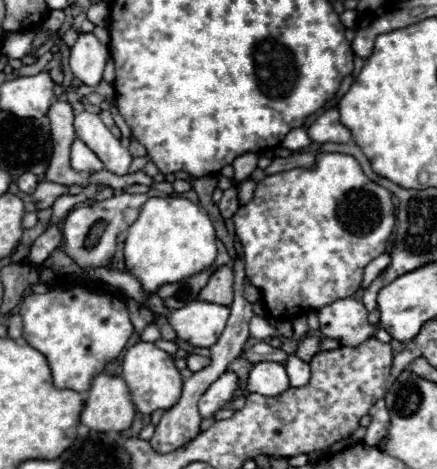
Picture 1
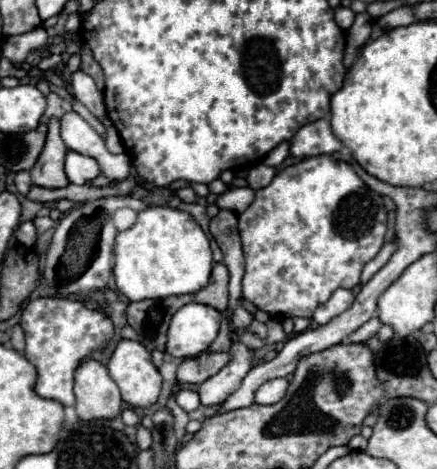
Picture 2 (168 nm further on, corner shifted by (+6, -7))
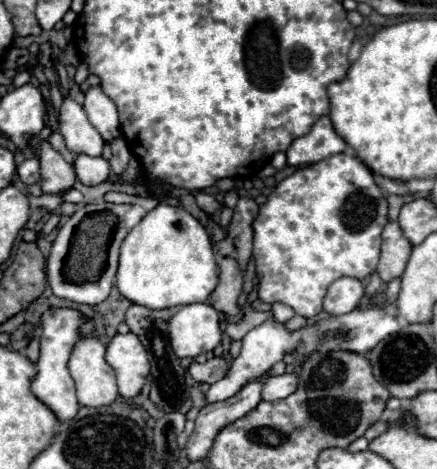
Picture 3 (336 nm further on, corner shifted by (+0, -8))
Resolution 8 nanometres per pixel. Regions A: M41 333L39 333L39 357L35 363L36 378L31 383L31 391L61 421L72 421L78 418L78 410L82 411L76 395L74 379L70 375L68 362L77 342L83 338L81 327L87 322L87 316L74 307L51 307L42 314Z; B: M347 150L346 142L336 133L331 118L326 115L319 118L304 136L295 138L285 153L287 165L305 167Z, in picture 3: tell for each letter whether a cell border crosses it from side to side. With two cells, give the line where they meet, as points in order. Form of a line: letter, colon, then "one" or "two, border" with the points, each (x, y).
A: one
B: one

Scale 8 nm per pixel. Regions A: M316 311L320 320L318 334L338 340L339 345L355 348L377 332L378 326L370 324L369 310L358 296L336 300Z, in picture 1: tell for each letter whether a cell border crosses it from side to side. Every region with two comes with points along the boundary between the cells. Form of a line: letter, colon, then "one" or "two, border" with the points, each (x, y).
A: one

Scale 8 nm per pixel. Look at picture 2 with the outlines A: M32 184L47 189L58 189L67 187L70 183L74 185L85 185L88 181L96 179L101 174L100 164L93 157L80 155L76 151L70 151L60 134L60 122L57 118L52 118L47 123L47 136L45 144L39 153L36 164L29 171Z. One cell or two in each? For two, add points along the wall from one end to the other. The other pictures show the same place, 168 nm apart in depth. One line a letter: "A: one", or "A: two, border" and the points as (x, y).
A: two, border (69, 150), (64, 158), (64, 172), (70, 182)

